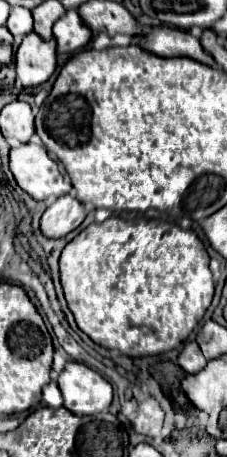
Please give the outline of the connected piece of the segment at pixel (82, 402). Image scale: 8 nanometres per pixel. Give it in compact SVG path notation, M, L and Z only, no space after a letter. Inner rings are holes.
M68 361L64 371L58 377L58 387L60 387L62 397L64 397L64 407L70 413L78 415L78 417L82 417L82 415L98 415L98 413L106 411L110 407L110 403L112 403L112 385L100 373L86 367L84 363Z

